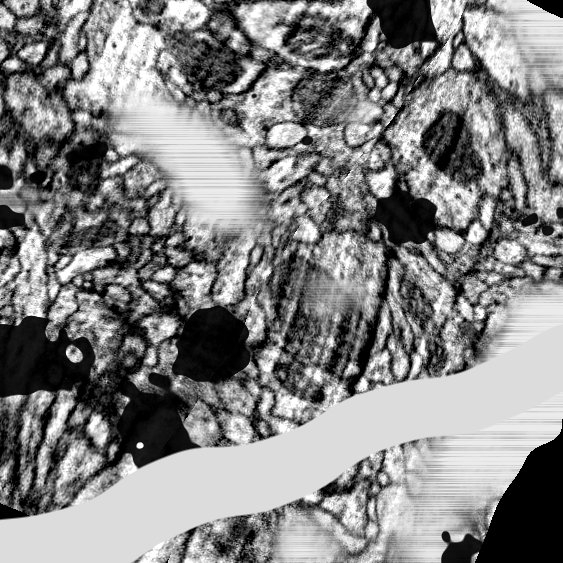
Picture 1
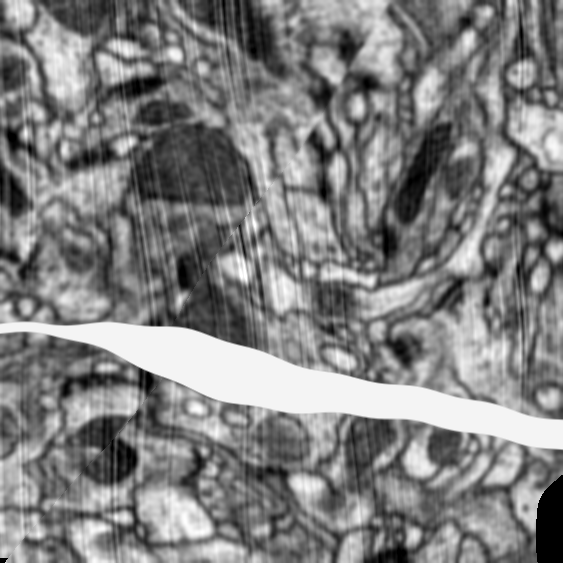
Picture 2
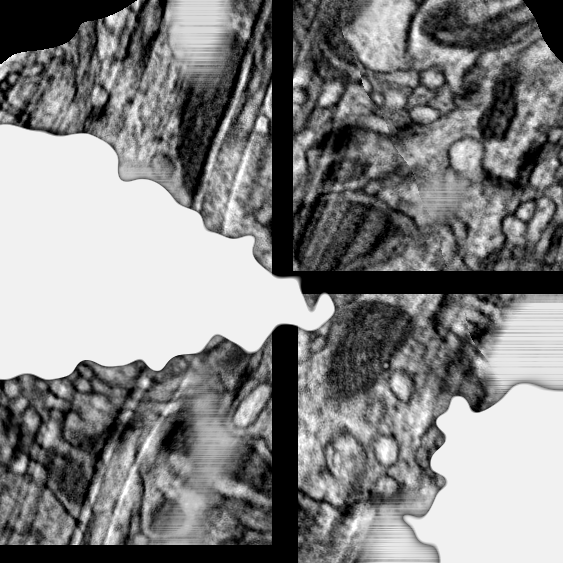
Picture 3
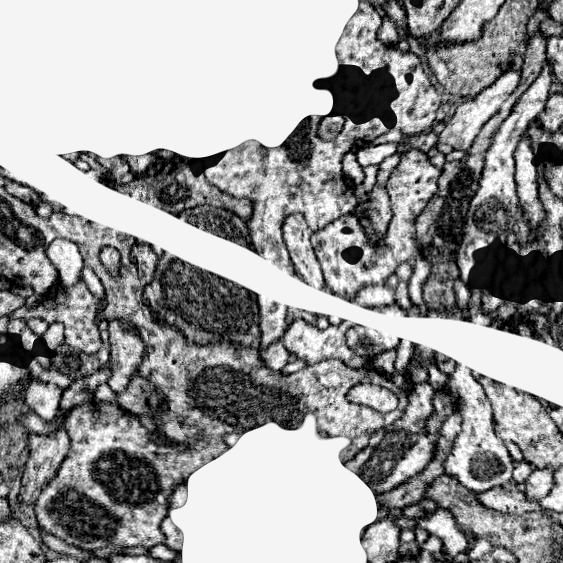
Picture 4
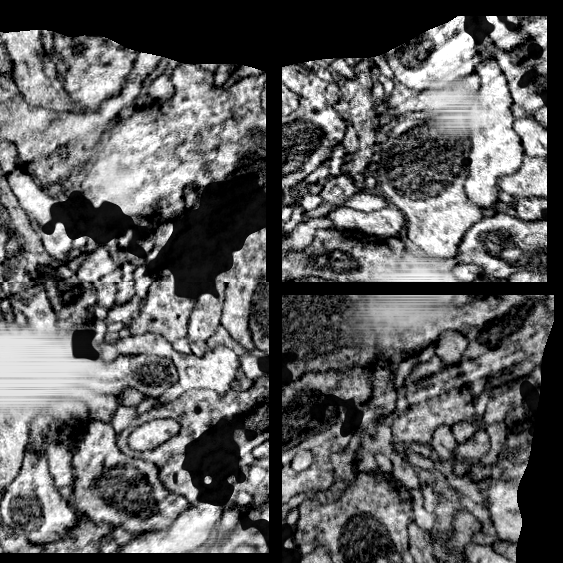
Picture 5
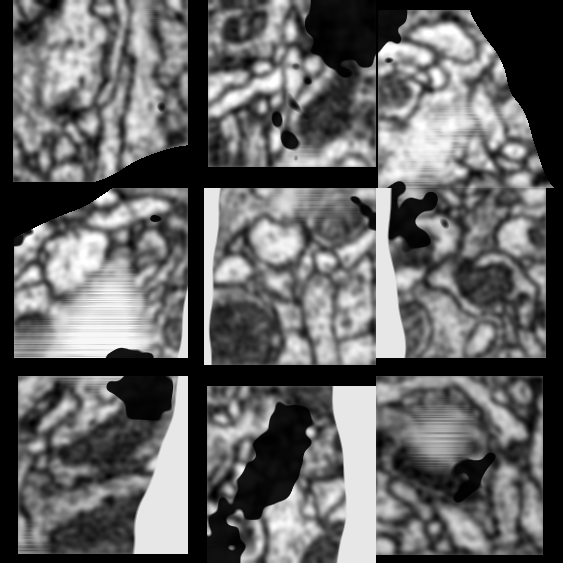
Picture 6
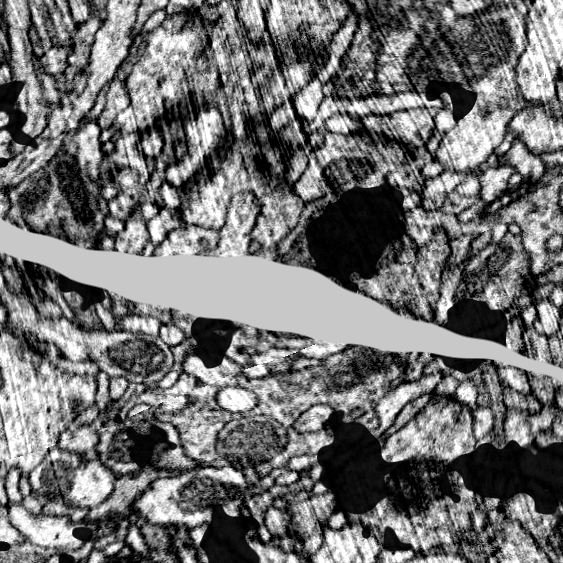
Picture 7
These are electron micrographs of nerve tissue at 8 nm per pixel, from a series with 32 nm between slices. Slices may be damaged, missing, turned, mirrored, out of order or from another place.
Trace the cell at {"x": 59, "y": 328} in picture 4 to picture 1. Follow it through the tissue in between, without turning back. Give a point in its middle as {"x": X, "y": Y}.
{"x": 474, "y": 286}

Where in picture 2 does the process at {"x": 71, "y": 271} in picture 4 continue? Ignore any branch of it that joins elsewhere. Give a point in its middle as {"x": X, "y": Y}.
{"x": 54, "y": 214}

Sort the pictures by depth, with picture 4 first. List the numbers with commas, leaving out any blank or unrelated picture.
4, 3, 5, 2, 6, 7, 1

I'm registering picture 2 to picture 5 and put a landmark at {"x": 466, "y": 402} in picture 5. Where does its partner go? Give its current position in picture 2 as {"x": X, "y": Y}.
{"x": 29, "y": 276}

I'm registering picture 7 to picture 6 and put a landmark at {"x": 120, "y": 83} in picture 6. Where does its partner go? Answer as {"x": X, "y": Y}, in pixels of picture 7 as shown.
{"x": 141, "y": 23}

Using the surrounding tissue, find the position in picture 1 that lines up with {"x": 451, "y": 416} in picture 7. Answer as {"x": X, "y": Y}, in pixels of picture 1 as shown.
{"x": 446, "y": 217}

